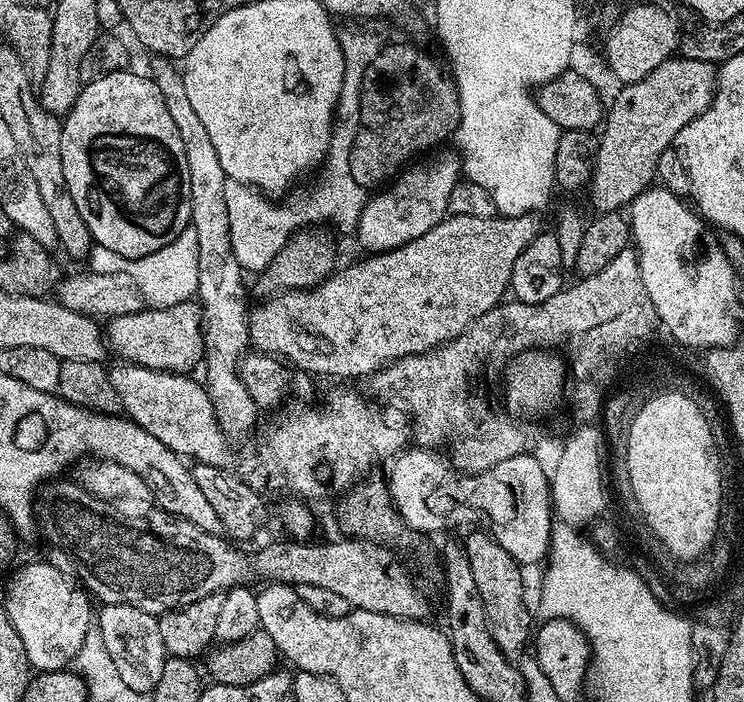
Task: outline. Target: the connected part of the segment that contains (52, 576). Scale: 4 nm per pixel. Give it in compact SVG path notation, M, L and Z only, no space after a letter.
M44 562L28 564L18 572L11 573L11 580L6 592L4 607L11 624L22 639L29 665L39 673L58 672L67 669L76 659L87 632L92 628L94 608L89 593L77 583L68 582L67 578L54 566Z

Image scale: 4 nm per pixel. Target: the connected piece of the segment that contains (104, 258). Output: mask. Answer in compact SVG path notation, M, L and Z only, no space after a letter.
M191 226L182 230L174 242L162 246L162 250L154 250L154 254L139 256L136 260L128 260L125 256L114 254L114 250L106 250L106 246L96 244L86 257L89 269L98 274L114 274L132 281L140 290L143 303L154 308L174 306L183 300L191 300L196 296L198 286L198 234L194 234Z

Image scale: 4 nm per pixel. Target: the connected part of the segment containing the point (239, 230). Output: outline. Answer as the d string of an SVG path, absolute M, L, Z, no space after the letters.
M336 105L332 133L328 139L328 151L322 160L324 173L305 197L289 195L288 204L271 204L268 201L271 199L265 198L257 189L228 179L224 189L226 214L230 218L232 249L234 258L238 258L245 273L263 272L270 261L280 253L282 246L286 246L296 232L307 225L304 224L307 220L316 222L322 218L340 232L357 231L364 205L370 199L369 193L360 184L356 184L350 174L350 146L354 142L354 134L359 125L360 108L342 108Z

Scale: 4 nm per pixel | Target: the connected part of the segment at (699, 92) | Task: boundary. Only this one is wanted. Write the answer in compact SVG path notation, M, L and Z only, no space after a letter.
M673 58L662 62L662 66L658 66L658 70L648 74L646 78L633 84L625 84L619 89L621 92L613 98L612 104L610 100L610 107L598 136L596 162L590 181L592 204L597 213L627 209L632 200L638 198L638 194L653 187L658 176L659 159L676 144L676 135L711 106L712 99L716 97L717 83L718 68L715 63Z

